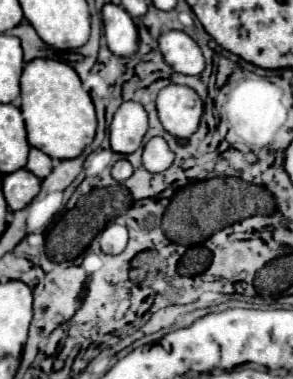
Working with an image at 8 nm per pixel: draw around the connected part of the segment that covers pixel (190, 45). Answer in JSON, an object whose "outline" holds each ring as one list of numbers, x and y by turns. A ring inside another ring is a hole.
{"outline":[[169,30,161,34,159,48,165,62,179,74,201,74,205,68,205,58,201,48,181,30]]}

